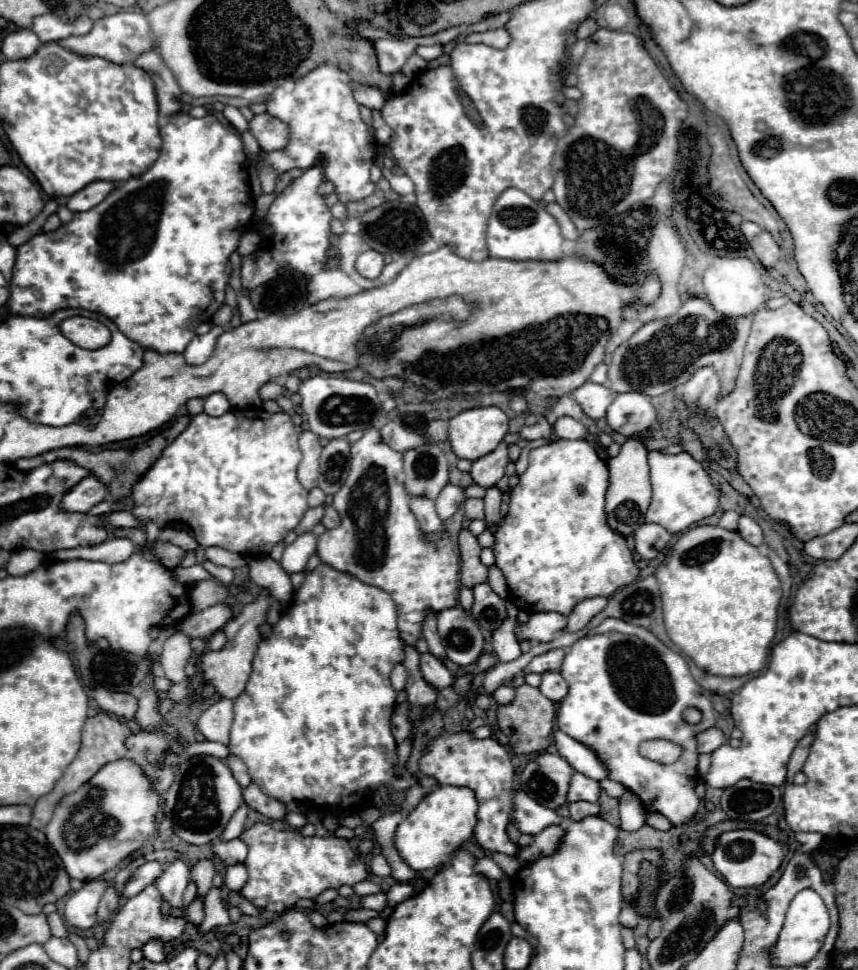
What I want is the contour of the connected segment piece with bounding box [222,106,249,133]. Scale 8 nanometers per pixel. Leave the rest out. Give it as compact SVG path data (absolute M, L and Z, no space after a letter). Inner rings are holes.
M225 106L222 113L239 133L243 133L248 130L248 121L244 118L239 109L231 106Z

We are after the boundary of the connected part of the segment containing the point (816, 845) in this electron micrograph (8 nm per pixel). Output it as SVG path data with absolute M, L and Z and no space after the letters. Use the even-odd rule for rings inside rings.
M797 833L795 839L798 843L802 843L800 851L806 851L806 853L812 853L812 851L820 849L822 843L824 843L824 835L822 833Z

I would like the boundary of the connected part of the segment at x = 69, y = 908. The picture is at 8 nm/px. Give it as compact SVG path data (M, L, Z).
M86 881L82 889L68 895L64 905L64 917L78 929L88 929L96 923L96 909L100 895L106 889L106 881Z

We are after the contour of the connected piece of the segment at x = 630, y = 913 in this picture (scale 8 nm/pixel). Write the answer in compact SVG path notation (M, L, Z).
M624 901L624 915L620 915L620 923L626 927L636 927L636 921L638 921L638 915L634 911L632 901Z

